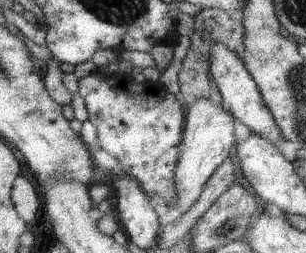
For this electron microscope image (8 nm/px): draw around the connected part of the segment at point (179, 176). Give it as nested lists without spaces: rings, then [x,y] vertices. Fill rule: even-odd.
[[[199,98],[188,109],[185,118],[184,139],[182,139],[181,157],[174,171],[174,186],[176,187],[176,205],[173,208],[186,212],[192,203],[200,197],[204,183],[215,173],[216,169],[229,155],[233,147],[233,121],[235,117],[223,107],[217,107],[209,98]]]

